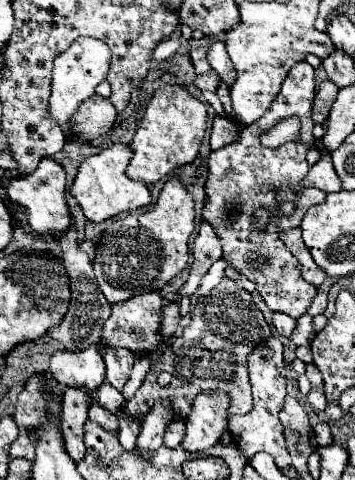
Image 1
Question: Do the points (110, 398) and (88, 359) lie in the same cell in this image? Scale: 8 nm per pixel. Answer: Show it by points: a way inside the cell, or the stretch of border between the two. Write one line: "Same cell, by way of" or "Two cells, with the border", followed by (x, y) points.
Two cells, with the border (94, 396), (97, 392), (97, 389), (106, 380)

